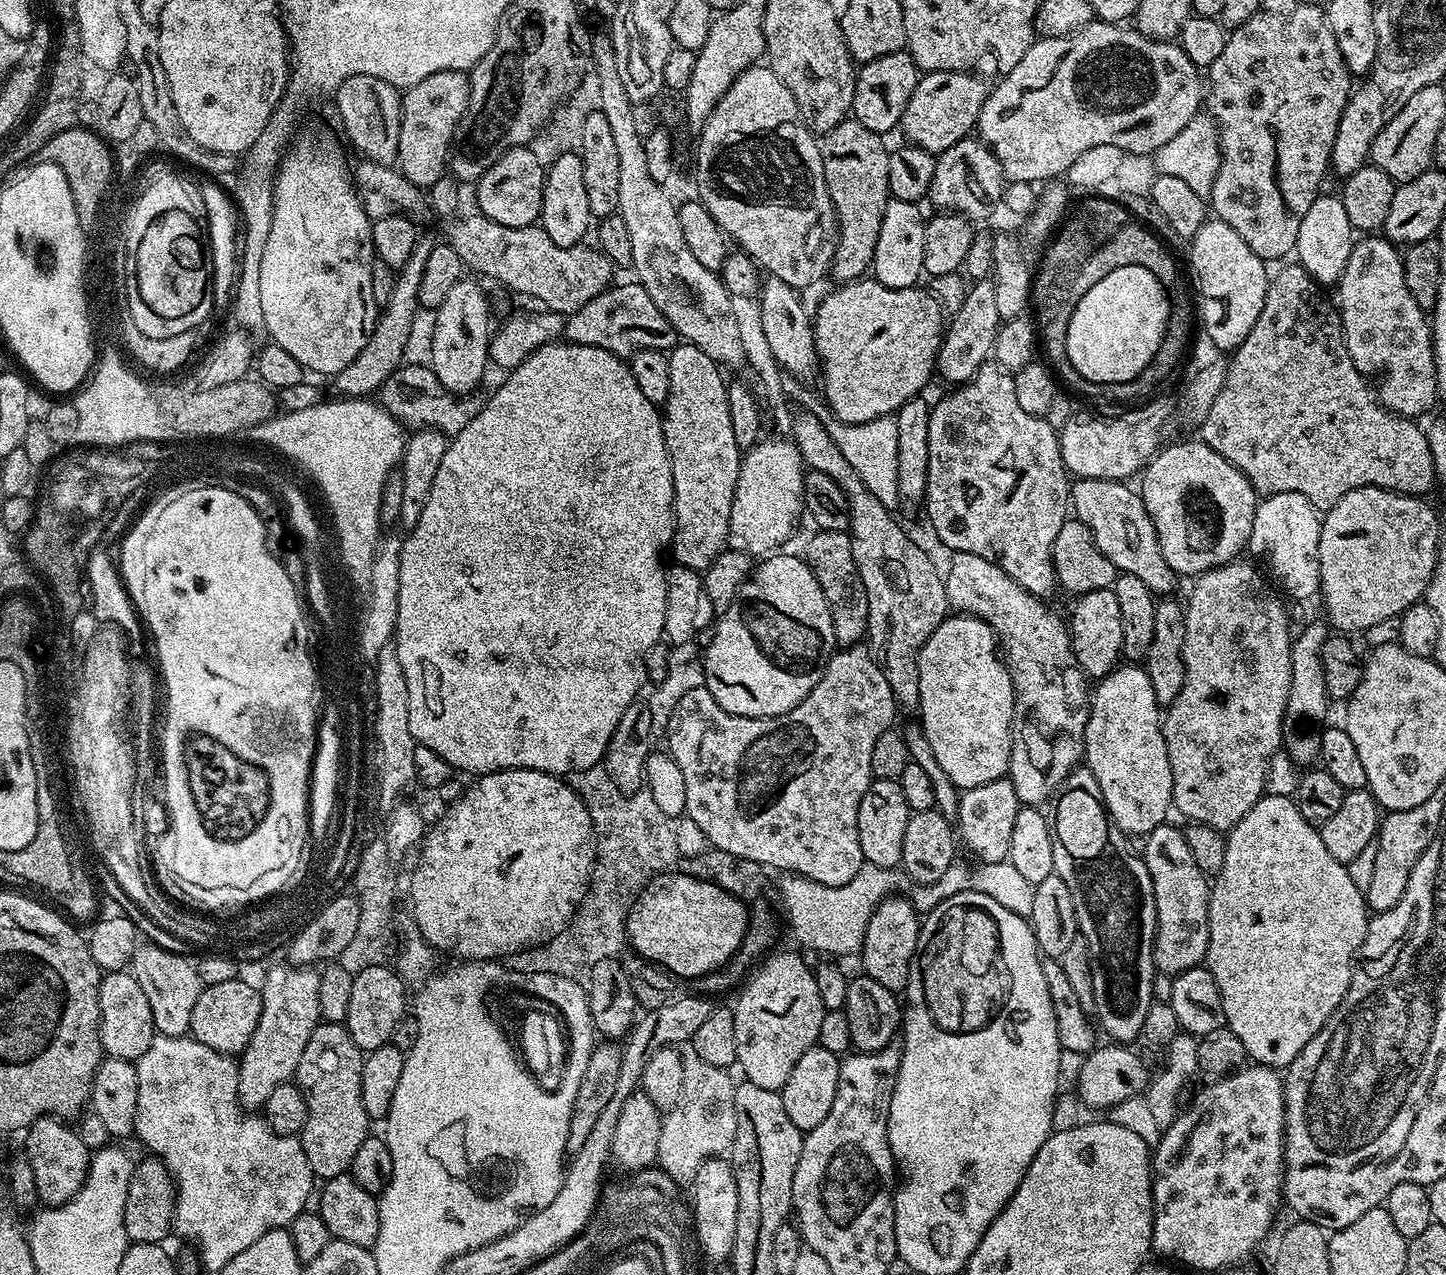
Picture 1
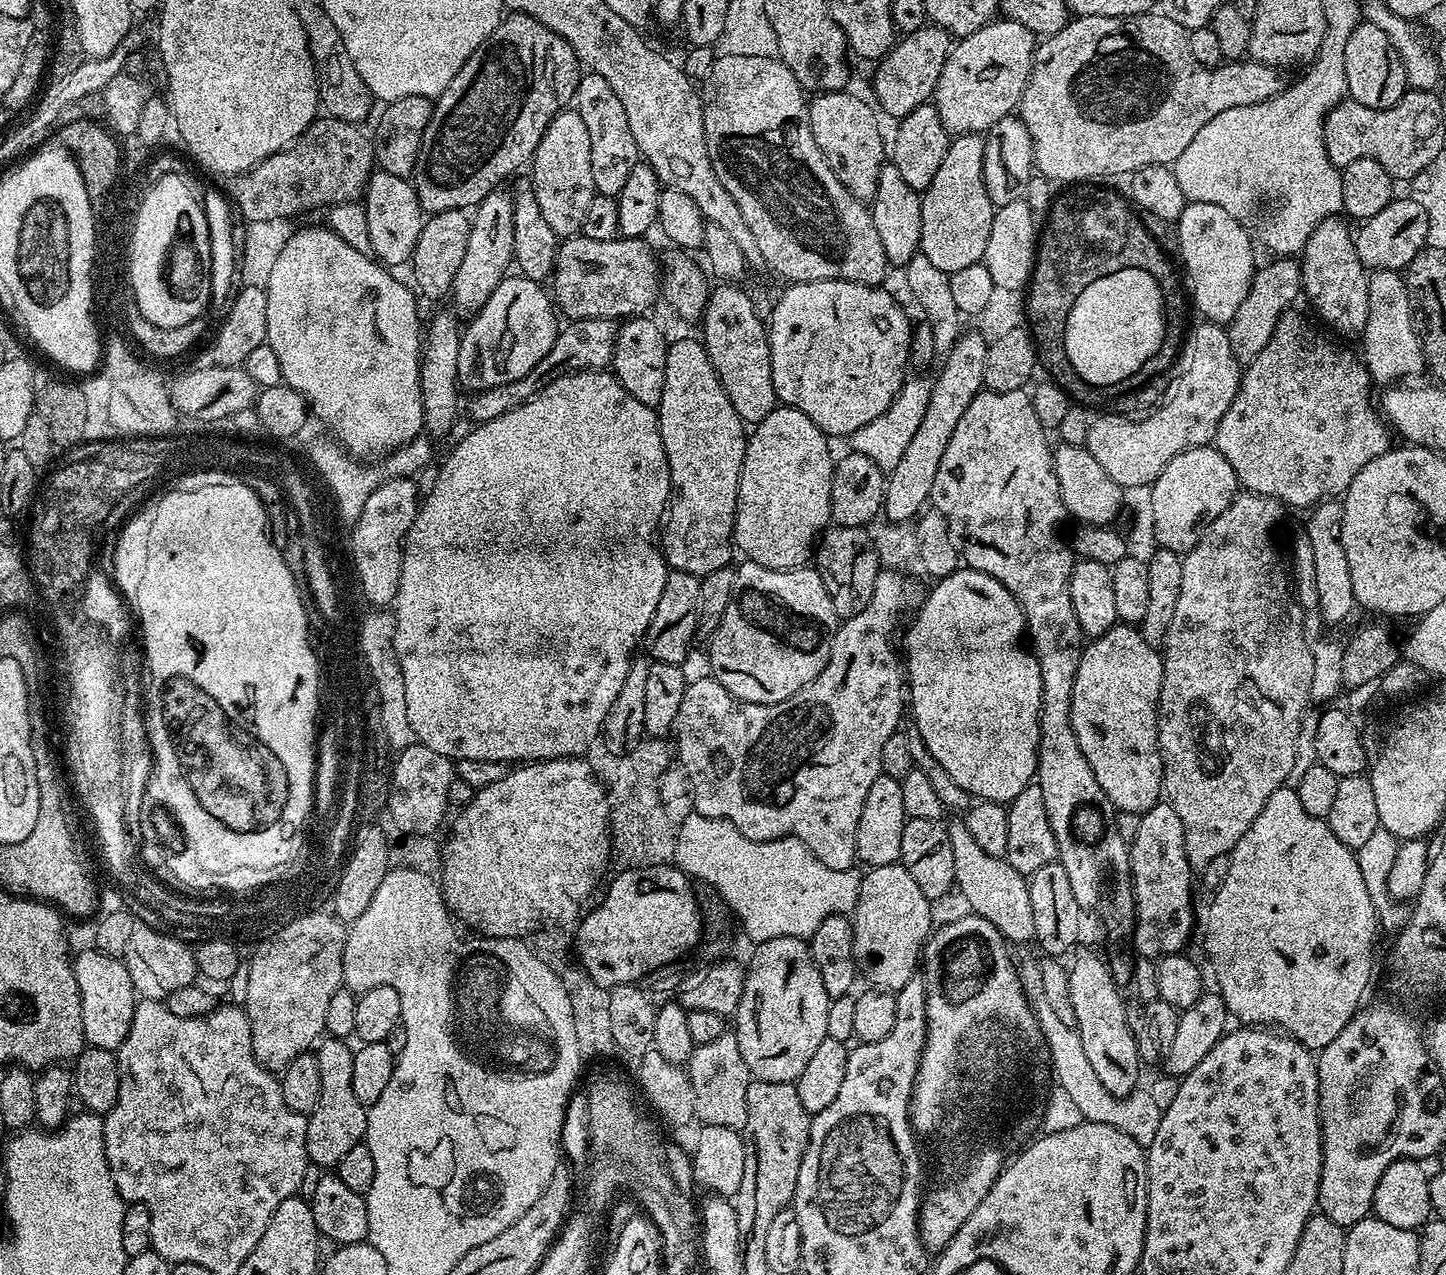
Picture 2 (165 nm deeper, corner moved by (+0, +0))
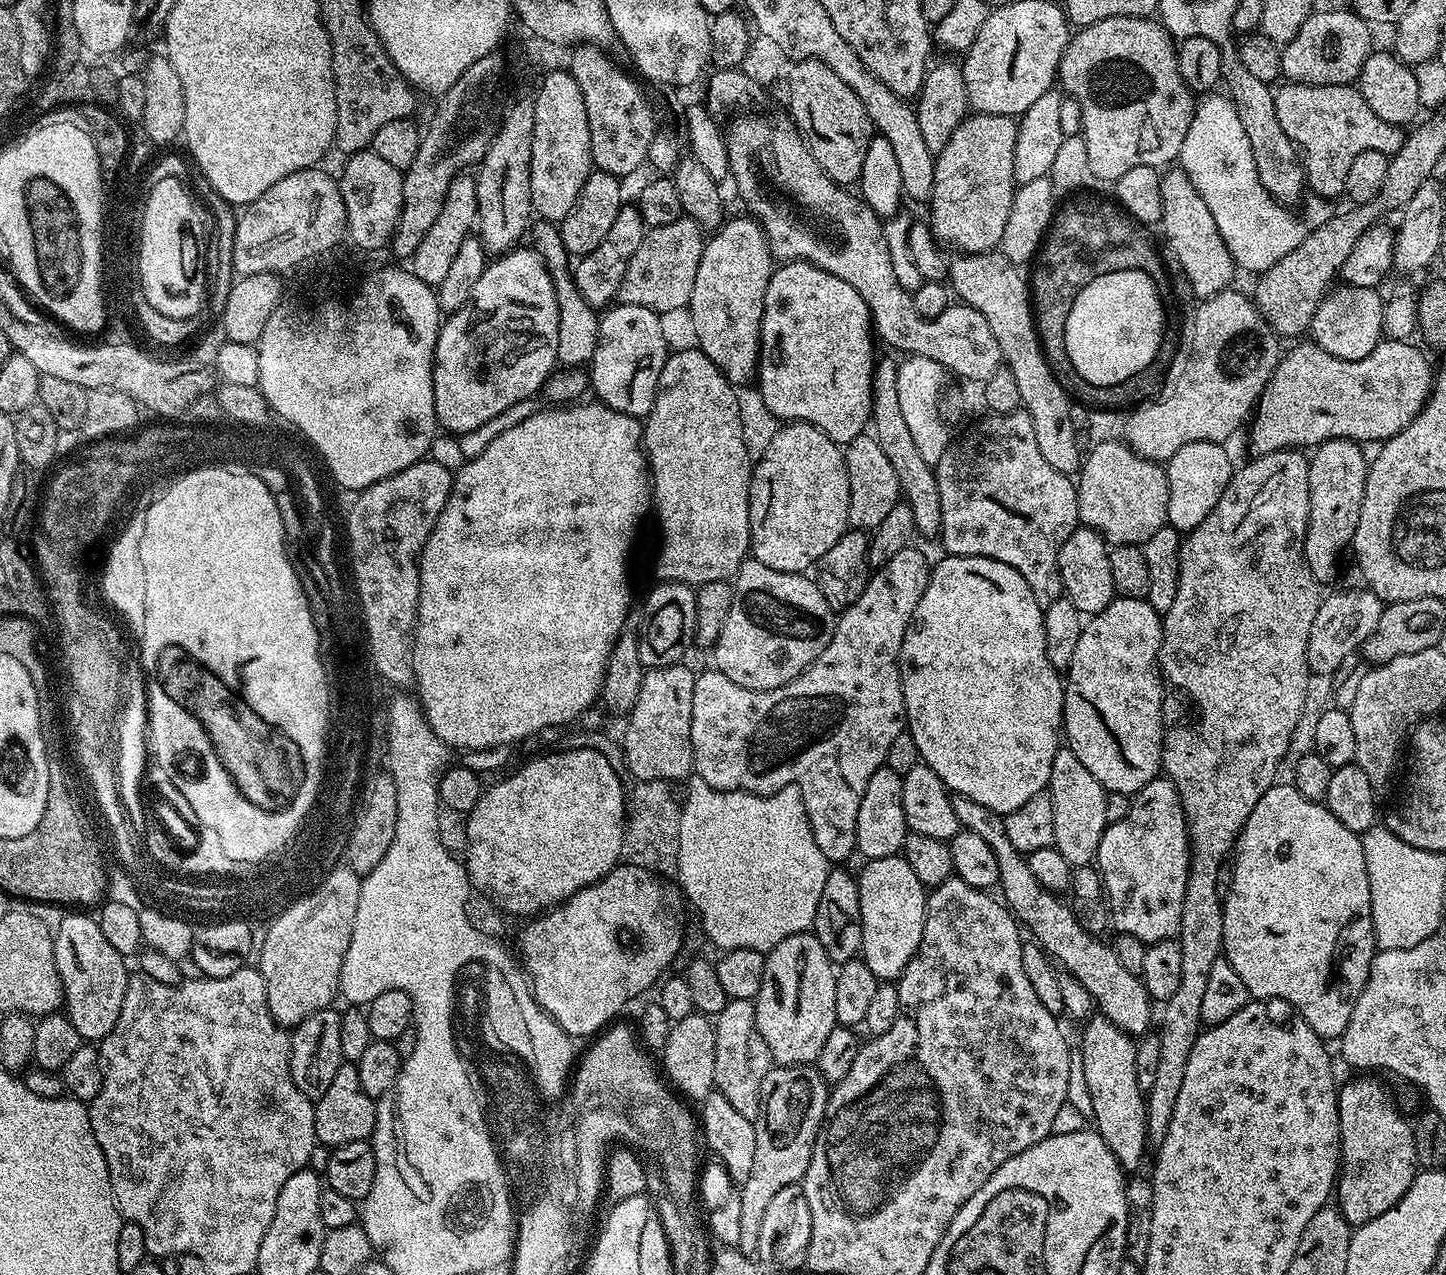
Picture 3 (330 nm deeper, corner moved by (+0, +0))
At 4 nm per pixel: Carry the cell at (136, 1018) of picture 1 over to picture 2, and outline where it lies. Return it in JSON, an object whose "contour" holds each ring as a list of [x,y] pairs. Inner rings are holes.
{"contour":[[[89,946],[85,952],[75,953],[74,967],[78,978],[78,990],[82,994],[84,1043],[89,1048],[116,1052],[130,1032],[138,1001],[138,993],[132,975],[128,972],[128,966],[123,959],[107,956],[95,947]]]}

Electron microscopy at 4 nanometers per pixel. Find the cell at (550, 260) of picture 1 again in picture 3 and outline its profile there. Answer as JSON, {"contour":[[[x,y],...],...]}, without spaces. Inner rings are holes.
{"contour":[[[681,218],[670,222],[670,226],[648,228],[642,246],[638,246],[634,258],[630,258],[630,266],[626,266],[618,293],[619,303],[646,306],[659,313],[675,308],[687,309],[705,243],[705,229],[695,220]]]}

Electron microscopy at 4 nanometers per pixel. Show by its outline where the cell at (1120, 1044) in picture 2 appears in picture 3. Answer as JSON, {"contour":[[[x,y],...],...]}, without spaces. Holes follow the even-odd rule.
{"contour":[[[1101,1014],[1093,1015],[1083,1028],[1084,1037],[1078,1043],[1078,1049],[1082,1054],[1082,1070],[1085,1071],[1093,1102],[1091,1119],[1096,1122],[1094,1130],[1102,1142],[1110,1146],[1110,1154],[1114,1154],[1125,1173],[1132,1174],[1144,1156],[1144,1148],[1149,1145],[1144,1109],[1146,1096],[1138,1086],[1138,1074],[1134,1066],[1136,1040]]]}

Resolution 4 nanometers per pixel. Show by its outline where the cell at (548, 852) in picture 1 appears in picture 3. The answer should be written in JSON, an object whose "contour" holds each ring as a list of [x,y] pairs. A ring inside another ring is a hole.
{"contour":[[[576,748],[573,752],[560,751],[552,750],[547,754],[537,755],[525,768],[518,769],[513,776],[498,781],[493,788],[492,785],[485,787],[478,806],[474,806],[474,810],[466,816],[468,820],[468,861],[466,861],[468,876],[476,879],[477,886],[482,887],[492,896],[497,896],[504,904],[509,904],[510,910],[516,912],[532,912],[534,906],[553,904],[559,896],[568,896],[572,888],[578,887],[581,882],[596,880],[596,875],[604,872],[604,864],[612,864],[612,848],[620,848],[620,808],[612,800],[612,792],[610,792],[612,771],[608,769],[604,752],[600,750],[595,752],[592,748]]]}

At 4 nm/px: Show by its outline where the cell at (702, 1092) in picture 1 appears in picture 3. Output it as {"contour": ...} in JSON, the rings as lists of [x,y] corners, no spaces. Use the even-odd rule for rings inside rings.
{"contour":[[[729,999],[728,1005],[714,1017],[716,1037],[714,1038],[714,1082],[715,1091],[720,1092],[750,1121],[760,1114],[760,1091],[762,1078],[774,1066],[766,1042],[756,1025],[756,1005],[750,1000]]]}

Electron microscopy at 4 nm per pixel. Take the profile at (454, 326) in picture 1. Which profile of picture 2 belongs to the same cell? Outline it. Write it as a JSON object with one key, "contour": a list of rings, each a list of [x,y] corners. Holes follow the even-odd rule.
{"contour":[[[504,190],[491,192],[477,204],[471,217],[470,238],[466,255],[452,283],[450,300],[456,303],[455,311],[474,314],[494,294],[494,290],[509,275],[514,264],[514,222],[512,221],[512,197]],[[476,215],[476,216],[475,216]],[[509,267],[509,268],[508,268]],[[460,311],[460,312],[459,312]]]}

